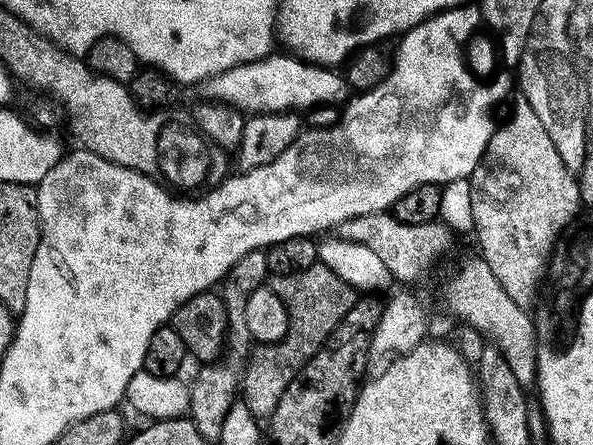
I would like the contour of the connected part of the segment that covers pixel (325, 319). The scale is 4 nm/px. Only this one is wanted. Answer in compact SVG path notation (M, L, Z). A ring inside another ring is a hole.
M320 262L296 274L270 276L268 286L277 294L280 302L284 302L288 330L284 338L277 340L275 344L258 344L250 352L241 373L241 399L248 406L248 410L252 410L252 414L259 418L273 416L276 402L280 402L280 394L288 390L288 382L292 382L298 371L323 348L330 332L336 330L344 314L352 310L356 299L356 289L344 282L340 274L328 270L328 266Z

